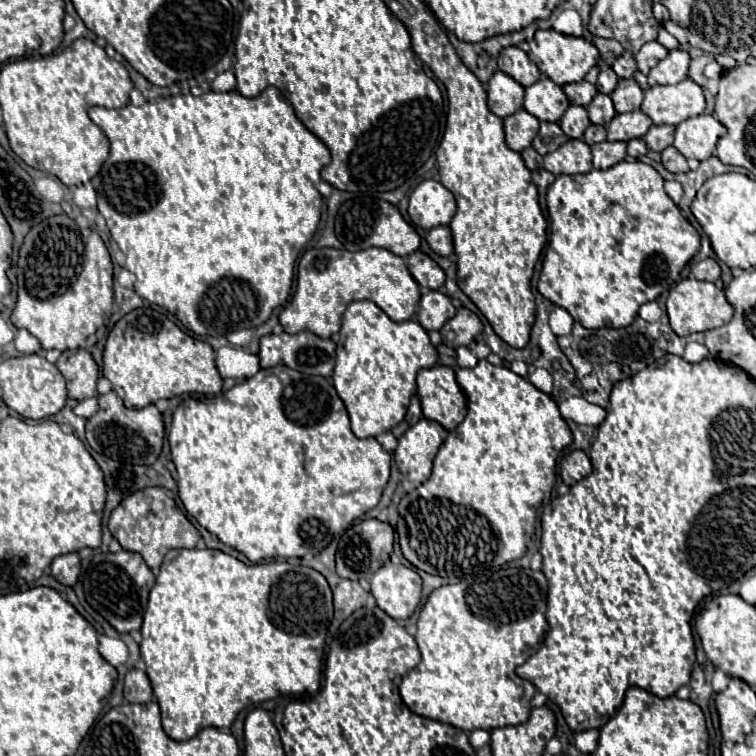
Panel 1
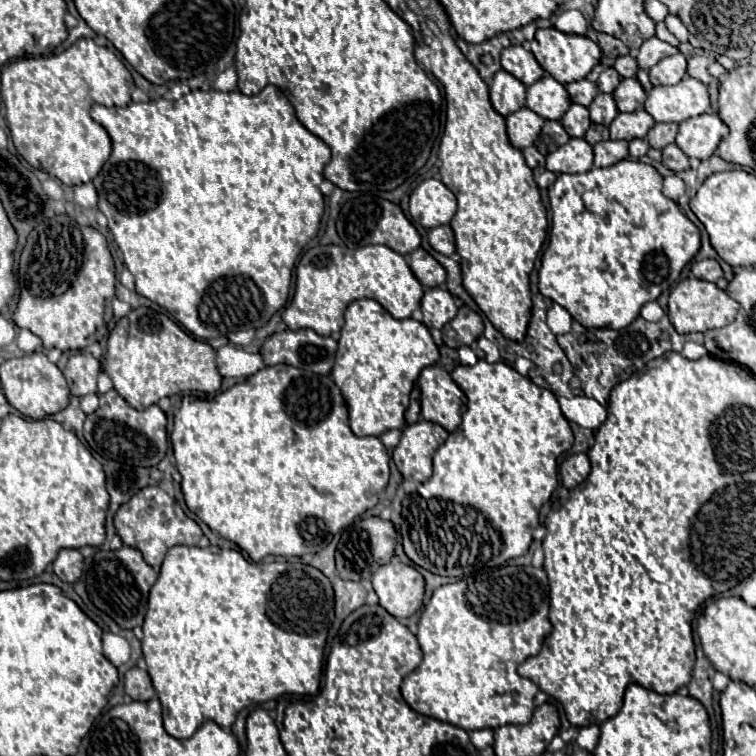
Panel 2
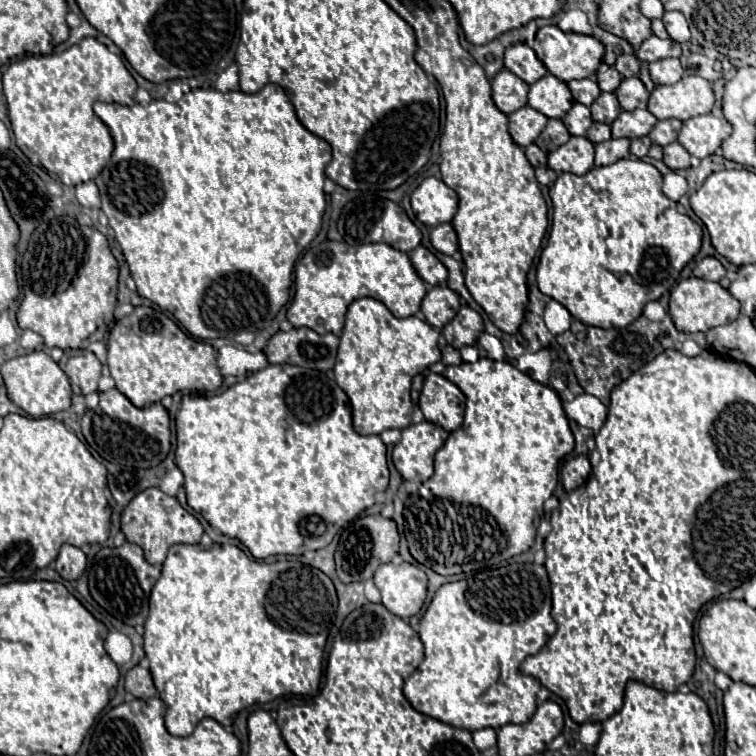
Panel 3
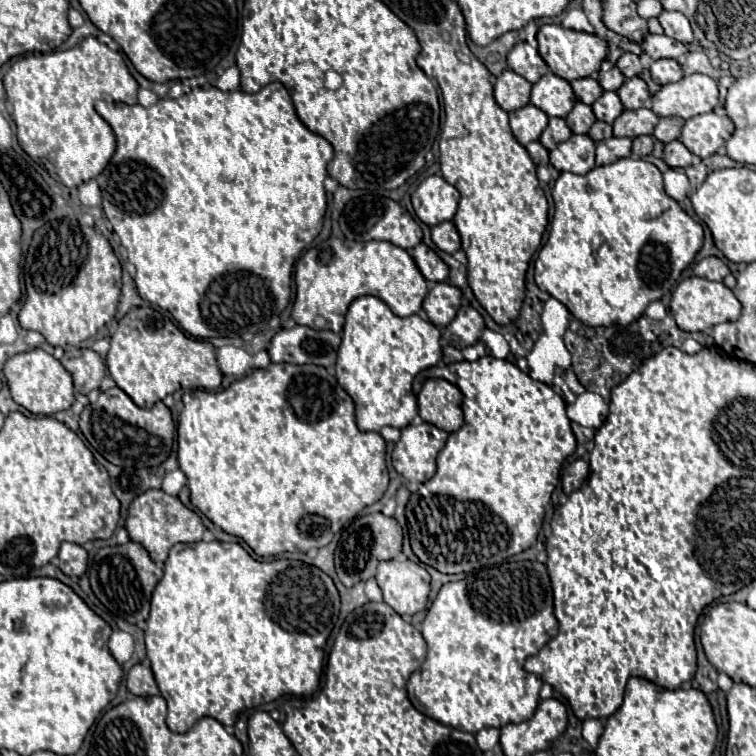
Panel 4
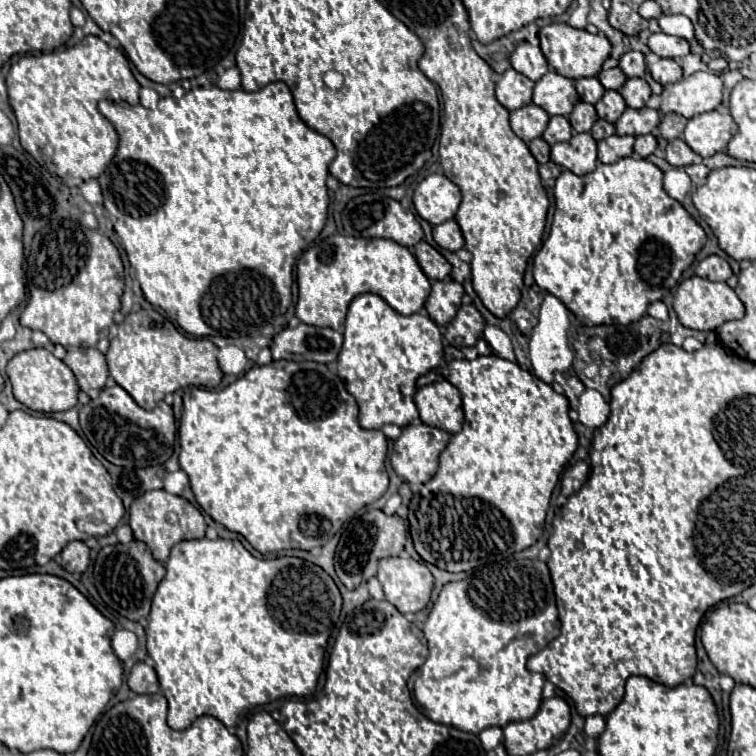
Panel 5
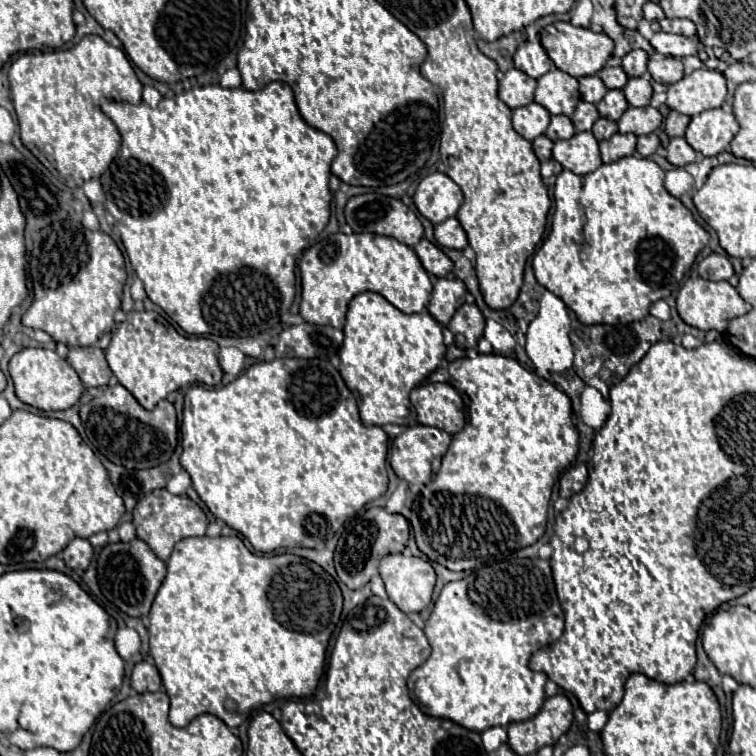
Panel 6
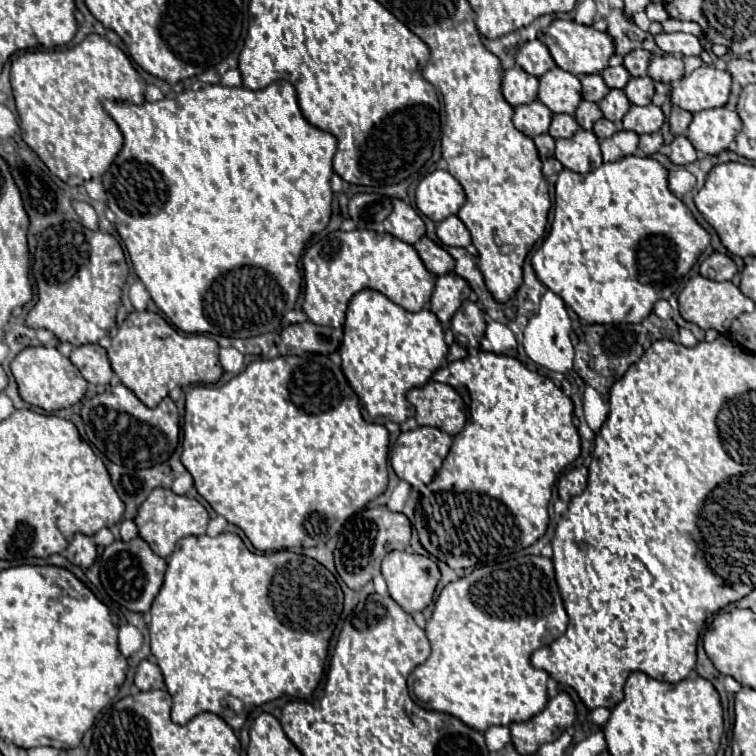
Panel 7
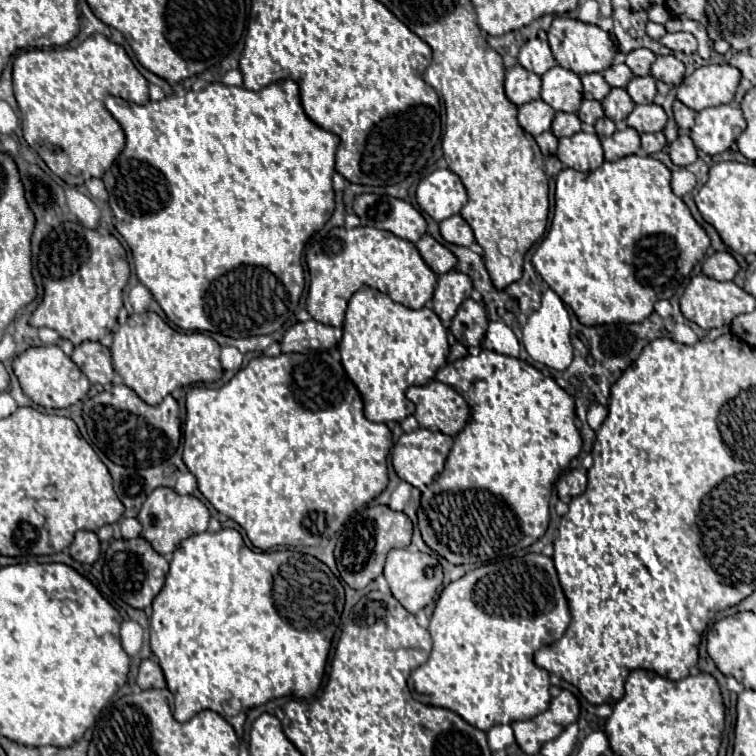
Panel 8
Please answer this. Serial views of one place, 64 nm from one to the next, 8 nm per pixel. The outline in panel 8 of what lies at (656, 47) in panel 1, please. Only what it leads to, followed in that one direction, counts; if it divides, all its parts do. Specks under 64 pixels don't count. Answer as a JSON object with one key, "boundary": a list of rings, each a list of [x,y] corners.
{"boundary":[[[674,32],[666,34],[660,38],[660,44],[668,46],[672,52],[682,52],[682,54],[694,54],[696,52],[696,38],[686,32]]]}

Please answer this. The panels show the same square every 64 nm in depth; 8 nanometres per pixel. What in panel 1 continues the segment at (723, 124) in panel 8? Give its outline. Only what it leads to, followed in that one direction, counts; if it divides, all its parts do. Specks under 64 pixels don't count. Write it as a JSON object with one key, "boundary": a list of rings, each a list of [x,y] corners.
{"boundary":[[[700,114],[696,118],[688,118],[676,126],[674,146],[686,158],[706,160],[714,154],[718,138],[726,134],[726,128],[712,114]]]}

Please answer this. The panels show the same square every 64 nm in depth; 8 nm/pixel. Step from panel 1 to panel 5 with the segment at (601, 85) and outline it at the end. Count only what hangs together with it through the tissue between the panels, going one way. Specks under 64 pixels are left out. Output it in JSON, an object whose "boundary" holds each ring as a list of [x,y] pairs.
{"boundary":[[[620,68],[602,70],[602,72],[598,74],[598,78],[600,78],[600,82],[602,82],[602,86],[604,86],[606,90],[620,90],[622,84],[626,82],[626,76],[624,76],[624,72],[622,72]]]}

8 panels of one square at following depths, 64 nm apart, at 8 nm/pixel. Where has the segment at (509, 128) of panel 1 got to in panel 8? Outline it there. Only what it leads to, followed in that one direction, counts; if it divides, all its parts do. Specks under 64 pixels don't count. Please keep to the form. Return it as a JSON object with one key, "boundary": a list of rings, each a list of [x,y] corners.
{"boundary":[[[534,100],[534,102],[526,102],[518,108],[518,122],[528,134],[538,136],[538,134],[550,130],[554,114],[556,114],[556,110],[552,106],[548,106],[544,100]]]}

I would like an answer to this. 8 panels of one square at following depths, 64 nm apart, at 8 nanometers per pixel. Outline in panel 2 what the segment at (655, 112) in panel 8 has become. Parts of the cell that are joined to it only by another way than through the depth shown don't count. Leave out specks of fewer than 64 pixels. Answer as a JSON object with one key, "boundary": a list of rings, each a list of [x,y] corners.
{"boundary":[[[636,110],[630,114],[618,114],[610,124],[610,140],[634,140],[644,138],[656,120],[646,110]]]}

